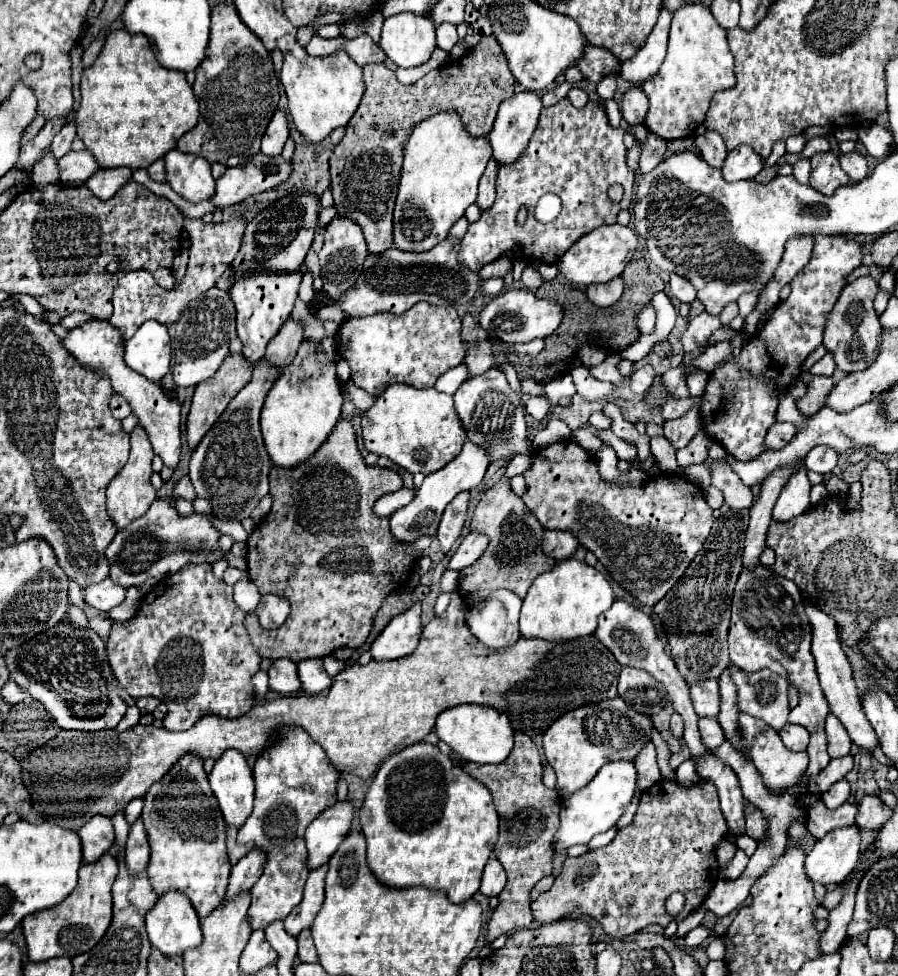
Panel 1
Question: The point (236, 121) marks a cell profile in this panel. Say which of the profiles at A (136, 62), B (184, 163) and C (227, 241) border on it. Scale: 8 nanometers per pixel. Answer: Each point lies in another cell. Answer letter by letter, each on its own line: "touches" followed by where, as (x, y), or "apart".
A: touches (198, 116)
B: touches (193, 154)
C: apart

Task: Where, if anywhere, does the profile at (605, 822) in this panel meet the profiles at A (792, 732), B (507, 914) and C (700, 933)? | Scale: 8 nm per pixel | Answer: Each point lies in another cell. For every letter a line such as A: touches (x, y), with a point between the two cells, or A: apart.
A: apart
B: touches (558, 824)
C: apart

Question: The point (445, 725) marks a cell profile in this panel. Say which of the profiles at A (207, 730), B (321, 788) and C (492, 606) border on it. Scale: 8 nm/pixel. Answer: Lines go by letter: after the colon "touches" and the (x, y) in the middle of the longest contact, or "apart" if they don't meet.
A: touches (477, 704)
B: apart
C: apart

